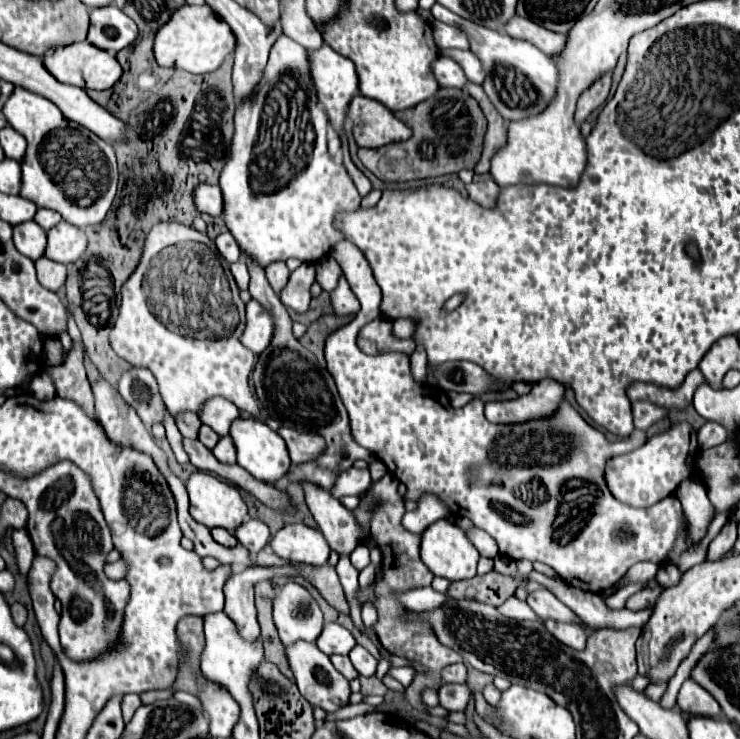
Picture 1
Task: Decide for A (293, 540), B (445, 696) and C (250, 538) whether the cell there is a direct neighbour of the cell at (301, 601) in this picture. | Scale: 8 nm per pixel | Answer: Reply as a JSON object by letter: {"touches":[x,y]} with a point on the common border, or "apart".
{"A":"apart","B":"apart","C":"apart"}

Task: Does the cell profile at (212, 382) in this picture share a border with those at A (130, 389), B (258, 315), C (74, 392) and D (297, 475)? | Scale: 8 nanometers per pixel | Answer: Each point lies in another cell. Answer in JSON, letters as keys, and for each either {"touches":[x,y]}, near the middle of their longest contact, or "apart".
{"A":{"touches":[155,380]},"B":{"touches":[245,346]},"C":"apart","D":{"touches":[255,397]}}

